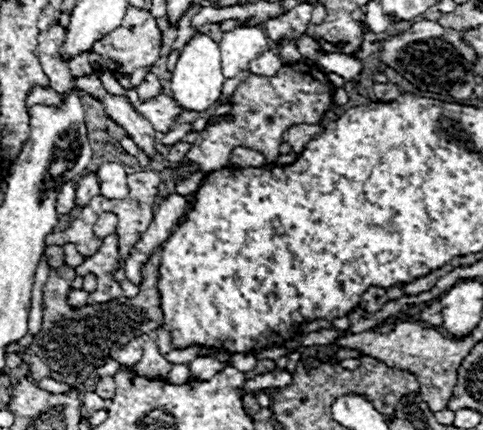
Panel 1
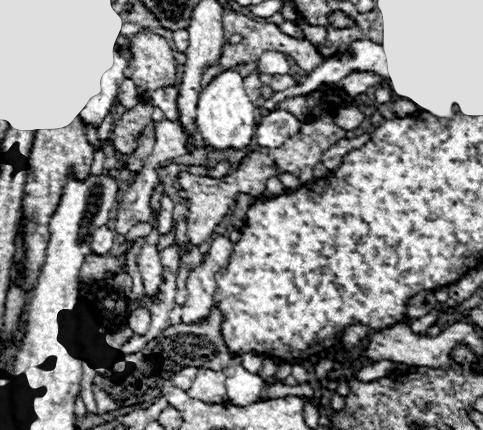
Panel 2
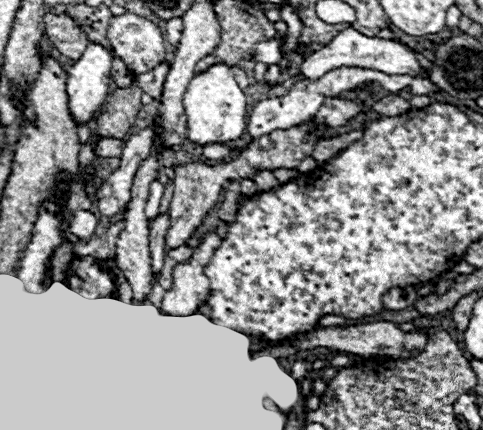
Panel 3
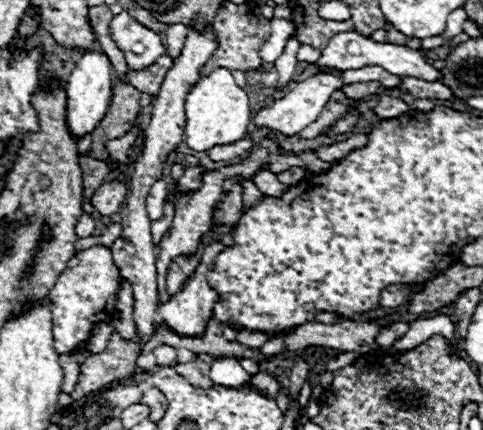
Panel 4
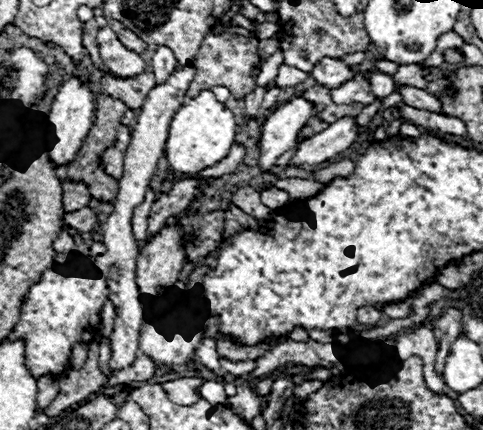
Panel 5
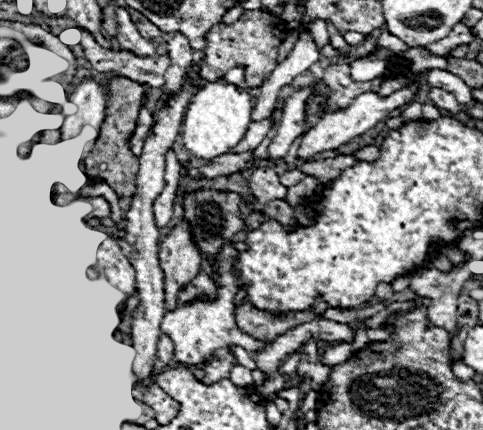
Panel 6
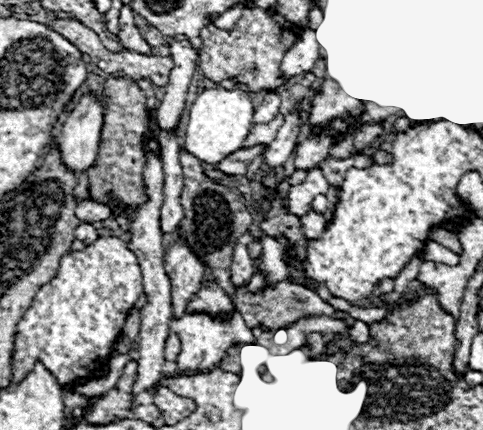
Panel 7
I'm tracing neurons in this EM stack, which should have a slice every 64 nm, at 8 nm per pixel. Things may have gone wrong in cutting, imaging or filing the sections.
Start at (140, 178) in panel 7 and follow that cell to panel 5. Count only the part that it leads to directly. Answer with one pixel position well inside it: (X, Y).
(109, 113)

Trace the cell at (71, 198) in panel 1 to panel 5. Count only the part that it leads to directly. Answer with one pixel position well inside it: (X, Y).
(65, 244)

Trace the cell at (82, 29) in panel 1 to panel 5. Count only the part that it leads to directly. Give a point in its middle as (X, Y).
(71, 120)

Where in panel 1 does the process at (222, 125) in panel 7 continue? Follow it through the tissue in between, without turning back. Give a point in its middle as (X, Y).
(196, 84)

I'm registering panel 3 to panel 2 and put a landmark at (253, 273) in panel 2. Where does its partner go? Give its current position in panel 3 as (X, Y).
(235, 261)

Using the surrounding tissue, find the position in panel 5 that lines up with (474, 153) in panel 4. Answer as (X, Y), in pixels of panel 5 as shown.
(456, 177)

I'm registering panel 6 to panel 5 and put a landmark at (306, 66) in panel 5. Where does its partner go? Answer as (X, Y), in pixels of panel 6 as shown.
(322, 46)

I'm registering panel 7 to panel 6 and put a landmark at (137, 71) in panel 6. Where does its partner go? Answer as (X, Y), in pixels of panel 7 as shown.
(139, 72)

